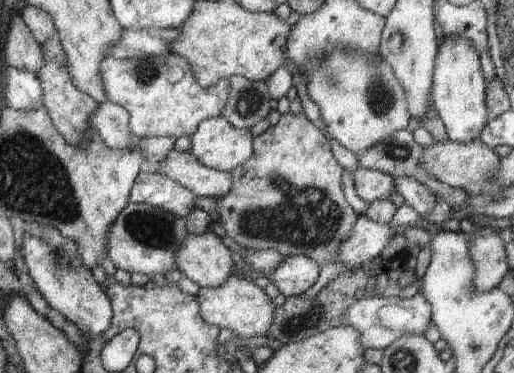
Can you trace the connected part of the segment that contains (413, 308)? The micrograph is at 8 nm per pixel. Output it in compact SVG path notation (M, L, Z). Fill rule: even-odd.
M418 293L413 297L371 297L357 300L353 306L347 308L343 317L343 325L355 328L361 332L361 346L365 349L385 350L395 340L407 334L424 336L428 325L431 323L431 306L423 294Z

